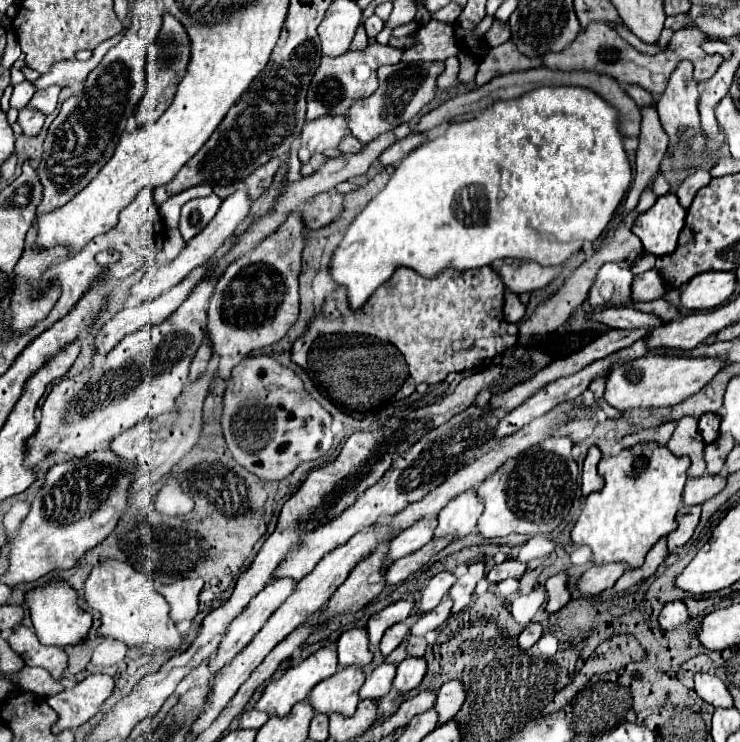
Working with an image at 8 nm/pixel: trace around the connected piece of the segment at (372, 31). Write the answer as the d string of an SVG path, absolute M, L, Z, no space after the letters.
M371 16L371 18L365 20L365 32L367 32L369 38L377 36L381 32L381 28L383 28L383 20L379 16Z

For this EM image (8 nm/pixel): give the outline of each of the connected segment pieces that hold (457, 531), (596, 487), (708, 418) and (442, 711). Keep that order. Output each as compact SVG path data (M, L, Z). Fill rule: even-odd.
M467 490L453 498L441 512L439 512L439 524L435 528L433 540L453 536L453 540L461 540L467 534L473 532L477 518L483 512L483 504L479 502L477 494L473 490Z
M595 446L589 448L589 454L587 454L585 466L583 466L583 476L581 476L581 480L583 480L583 486L581 486L583 496L589 496L591 492L599 492L603 488L603 480L597 474L599 460L601 460L599 448L595 448Z
M705 414L699 418L699 432L703 436L705 444L711 444L719 438L719 416Z
M451 680L445 682L439 690L437 690L437 700L435 700L435 712L439 714L439 722L437 724L445 724L449 722L457 710L461 708L465 700L465 692L463 692L463 684L459 680Z

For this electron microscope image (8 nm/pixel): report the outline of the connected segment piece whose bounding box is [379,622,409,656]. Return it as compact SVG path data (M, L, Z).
M405 622L391 626L391 630L387 630L387 634L379 644L379 650L383 652L383 656L389 656L407 638L407 634L409 634L409 626Z

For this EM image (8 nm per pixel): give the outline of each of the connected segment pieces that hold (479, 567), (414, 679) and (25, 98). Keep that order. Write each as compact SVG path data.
M477 562L477 564L471 564L469 570L451 586L449 590L449 598L453 600L453 608L451 608L451 614L457 614L461 612L469 600L471 600L471 594L477 586L477 582L485 576L485 570L483 570L483 564Z
M407 656L399 666L397 666L397 676L393 680L393 688L401 694L411 692L417 688L427 672L427 664L423 658L411 658Z
M29 80L17 84L13 90L13 96L11 96L11 108L17 108L17 110L25 108L33 94L35 94L35 86Z

